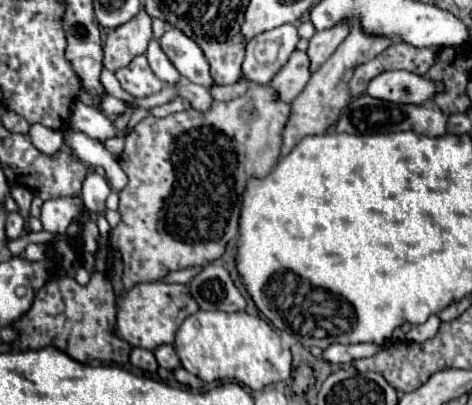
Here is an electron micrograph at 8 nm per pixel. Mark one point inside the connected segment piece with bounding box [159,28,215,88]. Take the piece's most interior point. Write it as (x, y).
(186, 56)

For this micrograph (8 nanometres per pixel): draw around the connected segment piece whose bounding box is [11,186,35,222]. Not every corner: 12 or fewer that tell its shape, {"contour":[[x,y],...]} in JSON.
{"contour":[[11,186],[19,212],[29,222],[29,204],[35,198],[27,186]]}

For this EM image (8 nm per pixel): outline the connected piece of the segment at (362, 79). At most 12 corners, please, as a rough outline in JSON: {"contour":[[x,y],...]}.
{"contour":[[397,42],[361,64],[351,80],[351,94],[385,70],[403,68],[427,74],[437,50]]}

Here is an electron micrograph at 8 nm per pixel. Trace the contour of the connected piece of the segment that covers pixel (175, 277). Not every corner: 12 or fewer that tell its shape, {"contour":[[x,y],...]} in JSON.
{"contour":[[201,268],[169,272],[161,282],[187,284]]}

